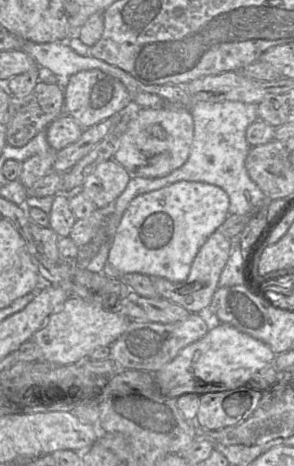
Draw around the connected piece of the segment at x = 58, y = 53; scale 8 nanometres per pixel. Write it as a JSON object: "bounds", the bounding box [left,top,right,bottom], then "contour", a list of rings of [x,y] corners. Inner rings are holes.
{"bounds":[21,42,143,95],"contour":[[[25,42],[21,51],[30,55],[39,67],[50,70],[56,77],[69,78],[81,71],[100,70],[118,79],[131,95],[143,92],[134,77],[121,69],[92,57],[82,57],[76,54],[67,42],[34,43]]]}

